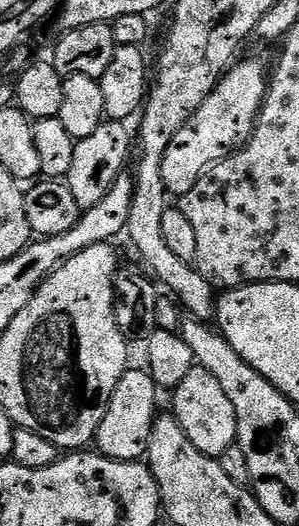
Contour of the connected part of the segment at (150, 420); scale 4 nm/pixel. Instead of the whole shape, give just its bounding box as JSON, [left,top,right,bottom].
[94,369,160,462]

